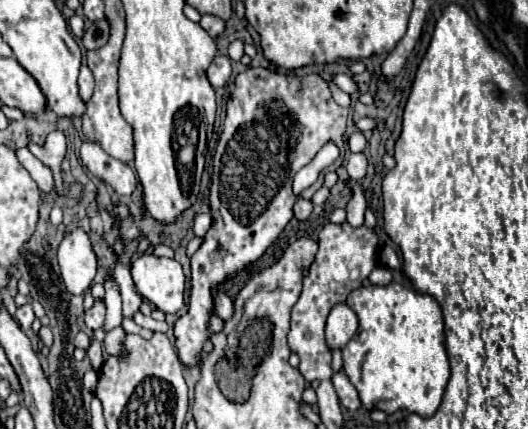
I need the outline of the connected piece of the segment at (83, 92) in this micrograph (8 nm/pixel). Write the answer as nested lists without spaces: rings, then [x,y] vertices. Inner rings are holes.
[[[83,64],[83,66],[81,66],[81,74],[79,74],[79,96],[81,96],[83,102],[89,102],[91,94],[93,94],[93,74],[91,74],[91,70]]]

